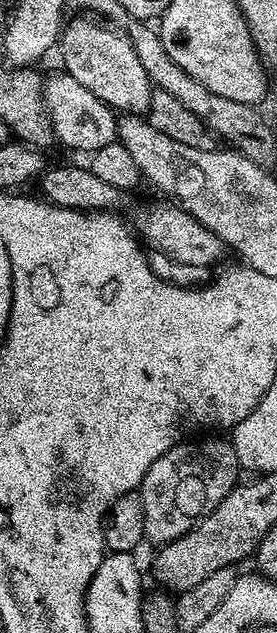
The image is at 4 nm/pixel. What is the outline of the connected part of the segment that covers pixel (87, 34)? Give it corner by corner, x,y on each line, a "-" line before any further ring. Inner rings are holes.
90,16
78,17
82,18
74,18
71,22
69,19
60,31
60,50
62,46
65,73
71,74
92,92
92,96
109,104
115,111
145,115
150,109
152,83
129,38
113,25
99,24

